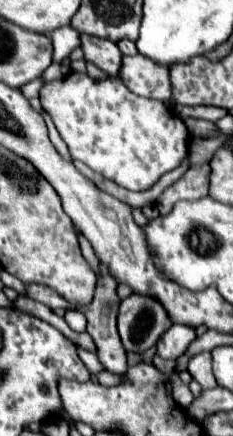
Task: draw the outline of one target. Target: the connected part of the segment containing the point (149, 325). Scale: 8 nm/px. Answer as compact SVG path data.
M130 294L120 302L118 310L118 332L126 352L144 352L156 344L156 340L168 330L168 314L160 302L144 298L140 294Z

